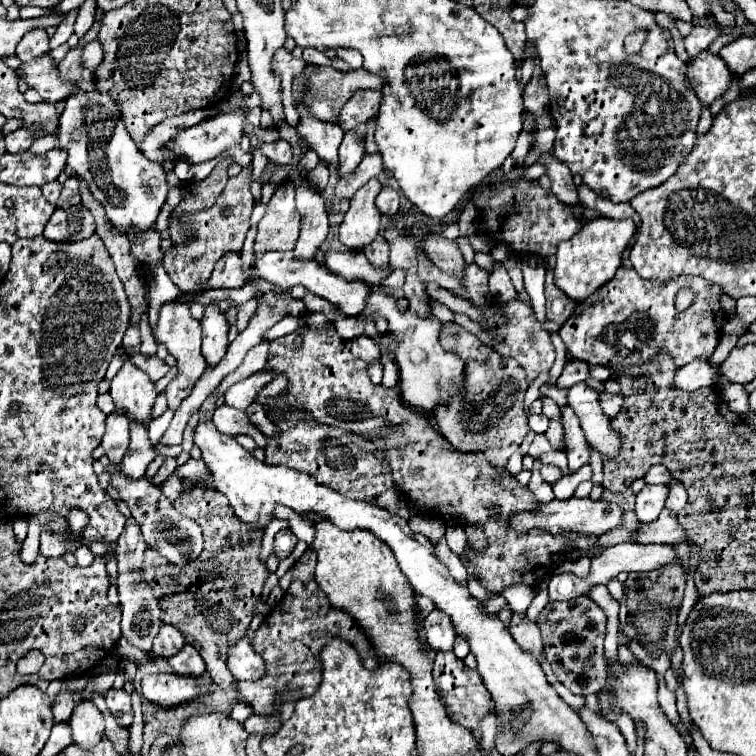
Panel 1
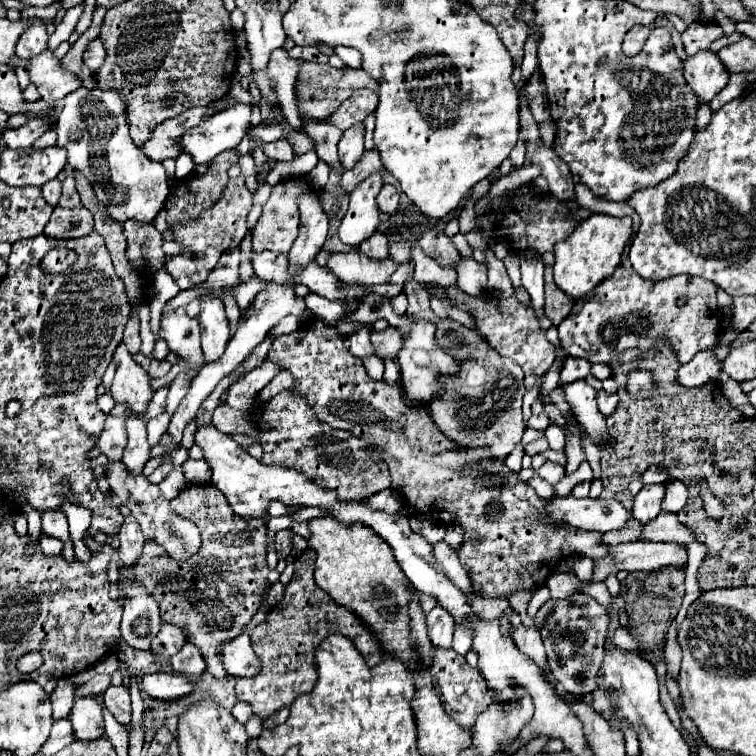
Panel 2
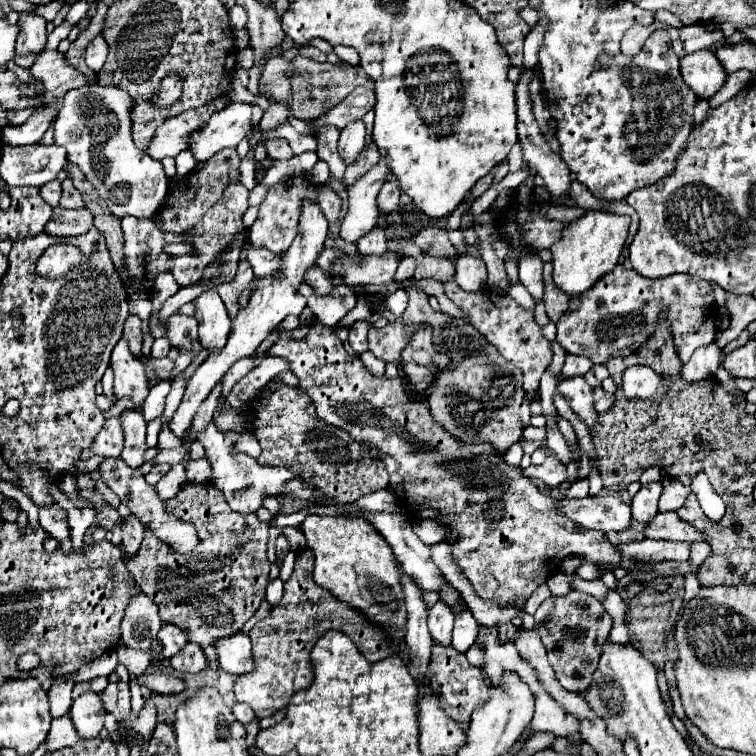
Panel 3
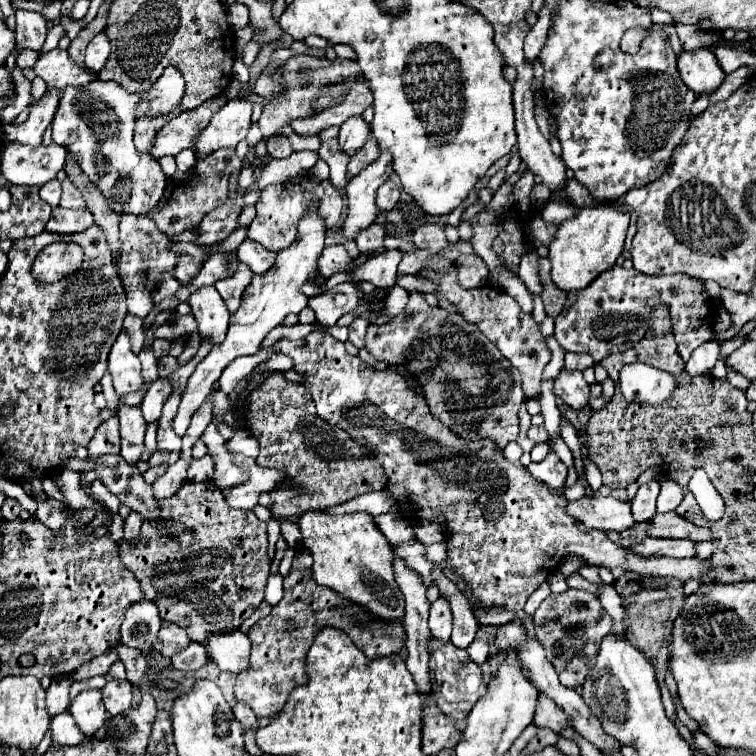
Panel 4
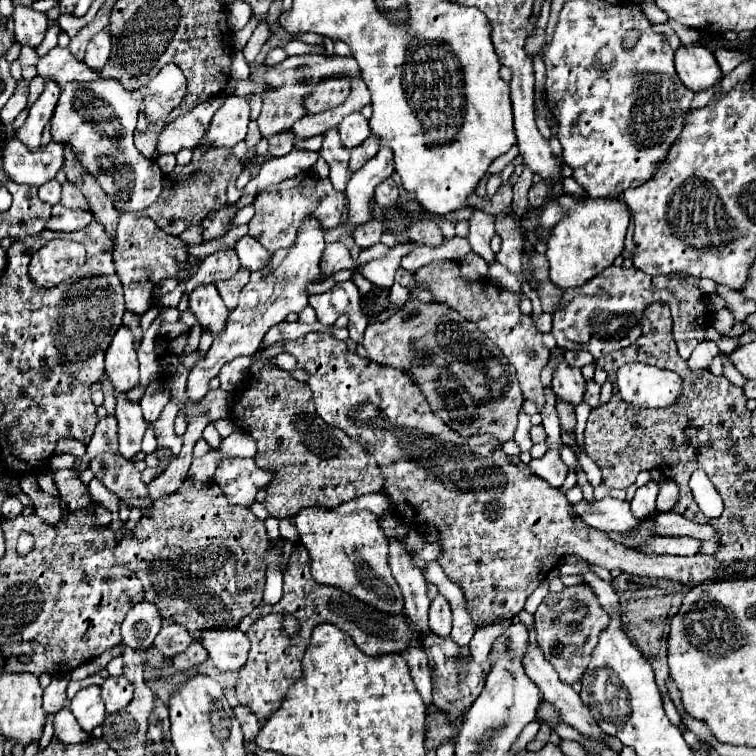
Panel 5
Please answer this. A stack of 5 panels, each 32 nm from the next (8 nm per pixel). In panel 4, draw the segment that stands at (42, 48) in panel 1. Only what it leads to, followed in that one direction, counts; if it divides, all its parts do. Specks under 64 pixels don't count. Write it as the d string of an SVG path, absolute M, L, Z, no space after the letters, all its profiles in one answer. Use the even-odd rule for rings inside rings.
M16 12L16 48L18 52L30 48L40 50L46 40L46 18L38 12Z

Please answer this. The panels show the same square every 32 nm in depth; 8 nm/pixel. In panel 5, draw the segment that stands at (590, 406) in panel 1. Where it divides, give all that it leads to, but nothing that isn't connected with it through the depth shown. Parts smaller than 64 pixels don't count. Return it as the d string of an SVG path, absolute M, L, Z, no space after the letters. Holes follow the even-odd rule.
M560 358L558 370L552 380L552 390L560 400L564 400L572 406L578 406L580 402L584 402L586 380L582 378L580 370L568 368L568 364L564 364L564 358Z

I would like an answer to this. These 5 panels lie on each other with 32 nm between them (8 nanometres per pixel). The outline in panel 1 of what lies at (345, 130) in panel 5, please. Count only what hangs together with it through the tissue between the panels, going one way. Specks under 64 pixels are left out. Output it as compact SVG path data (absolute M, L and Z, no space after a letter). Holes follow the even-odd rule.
M348 130L342 144L340 144L340 164L338 164L338 176L344 178L346 174L354 172L364 156L364 146L358 140L354 130Z

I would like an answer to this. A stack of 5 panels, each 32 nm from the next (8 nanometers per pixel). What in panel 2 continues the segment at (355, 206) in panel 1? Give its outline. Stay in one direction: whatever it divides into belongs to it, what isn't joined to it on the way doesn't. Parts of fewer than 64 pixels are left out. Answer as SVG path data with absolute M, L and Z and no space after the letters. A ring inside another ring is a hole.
M382 168L380 172L376 172L376 176L370 176L370 180L360 184L356 192L352 192L350 208L344 214L342 224L338 228L340 240L344 244L358 248L364 240L368 240L370 236L374 236L374 232L378 232L380 210L376 206L376 196L382 188L384 172L386 170Z

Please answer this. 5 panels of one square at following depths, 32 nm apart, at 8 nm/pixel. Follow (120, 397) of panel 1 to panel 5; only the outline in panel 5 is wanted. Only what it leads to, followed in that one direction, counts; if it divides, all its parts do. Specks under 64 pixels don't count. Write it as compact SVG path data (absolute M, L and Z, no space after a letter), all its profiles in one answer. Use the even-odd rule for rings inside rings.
M120 326L120 332L116 332L112 344L108 346L106 374L110 376L118 392L130 392L132 388L140 386L138 358L132 344L132 332L126 326Z

